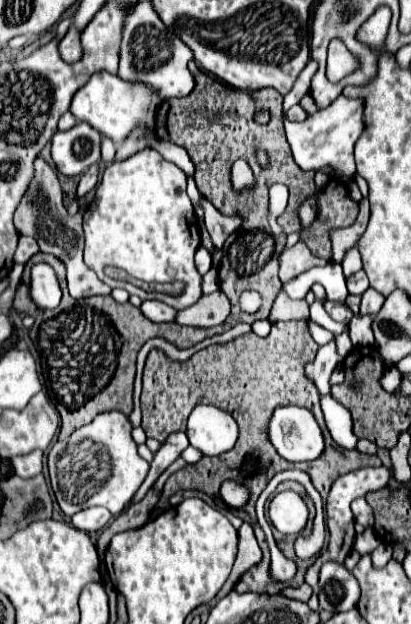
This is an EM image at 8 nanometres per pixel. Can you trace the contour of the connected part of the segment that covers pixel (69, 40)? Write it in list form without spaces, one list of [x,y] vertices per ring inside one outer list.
[[[74,25],[68,29],[68,33],[64,35],[64,39],[60,41],[60,55],[64,61],[74,63],[82,57],[82,47],[80,47],[80,29],[76,29]]]

